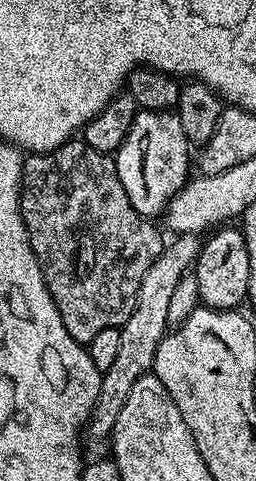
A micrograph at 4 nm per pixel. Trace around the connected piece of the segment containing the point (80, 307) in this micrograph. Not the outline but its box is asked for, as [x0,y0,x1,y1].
[20,139,164,343]

